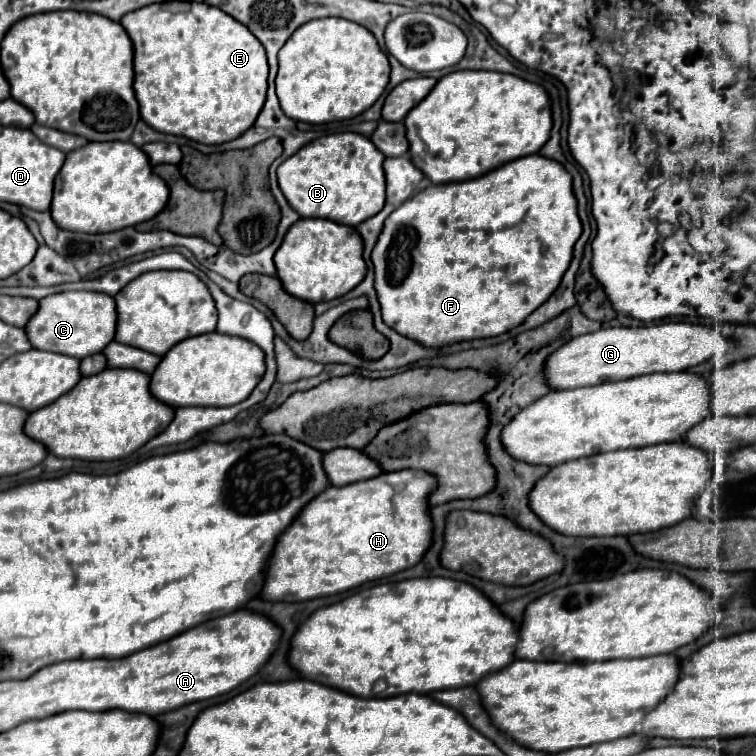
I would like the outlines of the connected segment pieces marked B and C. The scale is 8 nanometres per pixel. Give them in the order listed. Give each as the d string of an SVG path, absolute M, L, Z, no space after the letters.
M341 132L321 136L277 168L279 188L303 218L329 218L357 226L375 216L385 204L383 160L383 152L363 134Z
M63 292L39 300L39 312L29 320L25 332L37 350L69 354L79 360L103 352L117 328L117 306L109 294L101 292Z

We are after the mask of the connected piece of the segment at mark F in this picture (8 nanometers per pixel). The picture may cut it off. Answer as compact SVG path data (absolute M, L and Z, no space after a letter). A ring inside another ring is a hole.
M541 154L511 160L471 180L431 184L403 202L385 220L385 228L371 254L383 322L427 346L509 332L555 292L569 268L579 236L581 220L577 216L571 174L557 160Z

